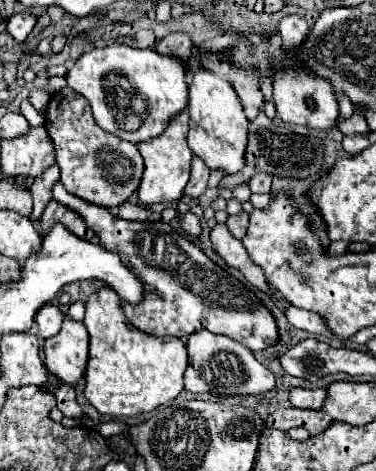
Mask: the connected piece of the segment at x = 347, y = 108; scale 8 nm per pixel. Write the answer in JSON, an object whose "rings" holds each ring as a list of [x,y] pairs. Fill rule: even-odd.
{"rings":[[[336,92],[335,95],[339,104],[340,115],[345,118],[350,117],[354,112],[354,107],[349,98],[345,94],[339,92]]]}

